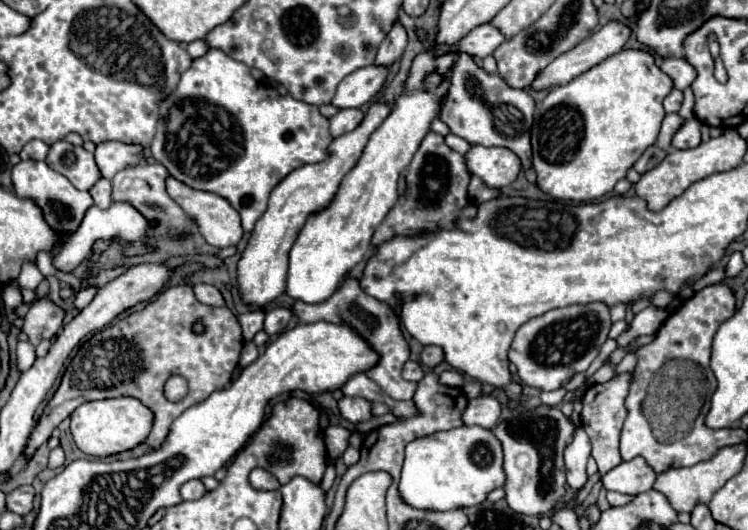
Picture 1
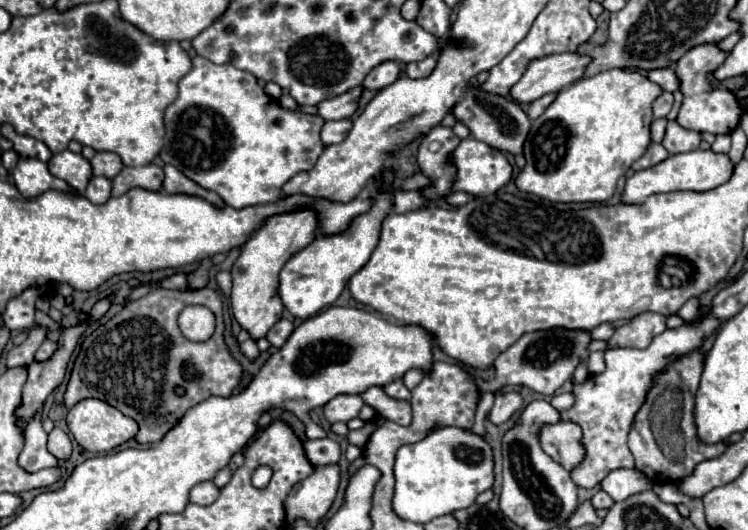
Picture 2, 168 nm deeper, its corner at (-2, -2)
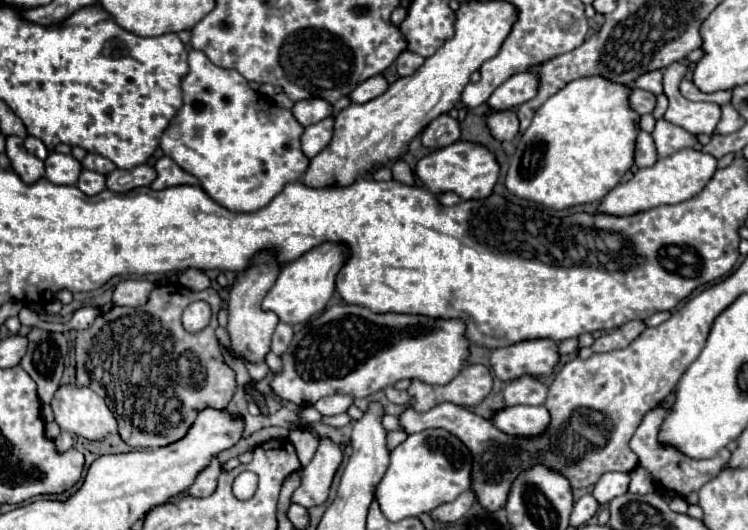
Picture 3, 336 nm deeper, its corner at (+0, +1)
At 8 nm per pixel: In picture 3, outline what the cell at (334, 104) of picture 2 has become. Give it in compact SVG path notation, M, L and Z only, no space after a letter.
M308 98L302 102L294 102L290 112L302 126L310 126L314 122L320 122L322 118L328 118L332 114L332 106L322 98Z

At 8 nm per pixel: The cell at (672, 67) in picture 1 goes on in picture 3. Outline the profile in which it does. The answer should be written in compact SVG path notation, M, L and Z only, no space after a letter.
M654 70L654 72L648 72L648 74L642 74L636 82L634 82L636 88L642 88L642 90L648 90L652 94L662 94L662 72L660 70Z

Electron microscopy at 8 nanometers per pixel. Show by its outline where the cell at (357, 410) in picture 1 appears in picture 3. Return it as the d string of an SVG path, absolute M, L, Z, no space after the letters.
M332 394L332 396L320 398L320 400L314 404L314 408L316 408L322 416L336 416L336 414L346 412L350 404L352 404L352 398L350 398L350 396Z

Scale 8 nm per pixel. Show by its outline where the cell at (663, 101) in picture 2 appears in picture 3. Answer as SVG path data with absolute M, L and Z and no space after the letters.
M632 88L630 96L628 96L628 102L630 102L630 108L638 114L650 114L654 110L654 104L656 104L656 96L646 92L646 90L638 90L638 88Z

